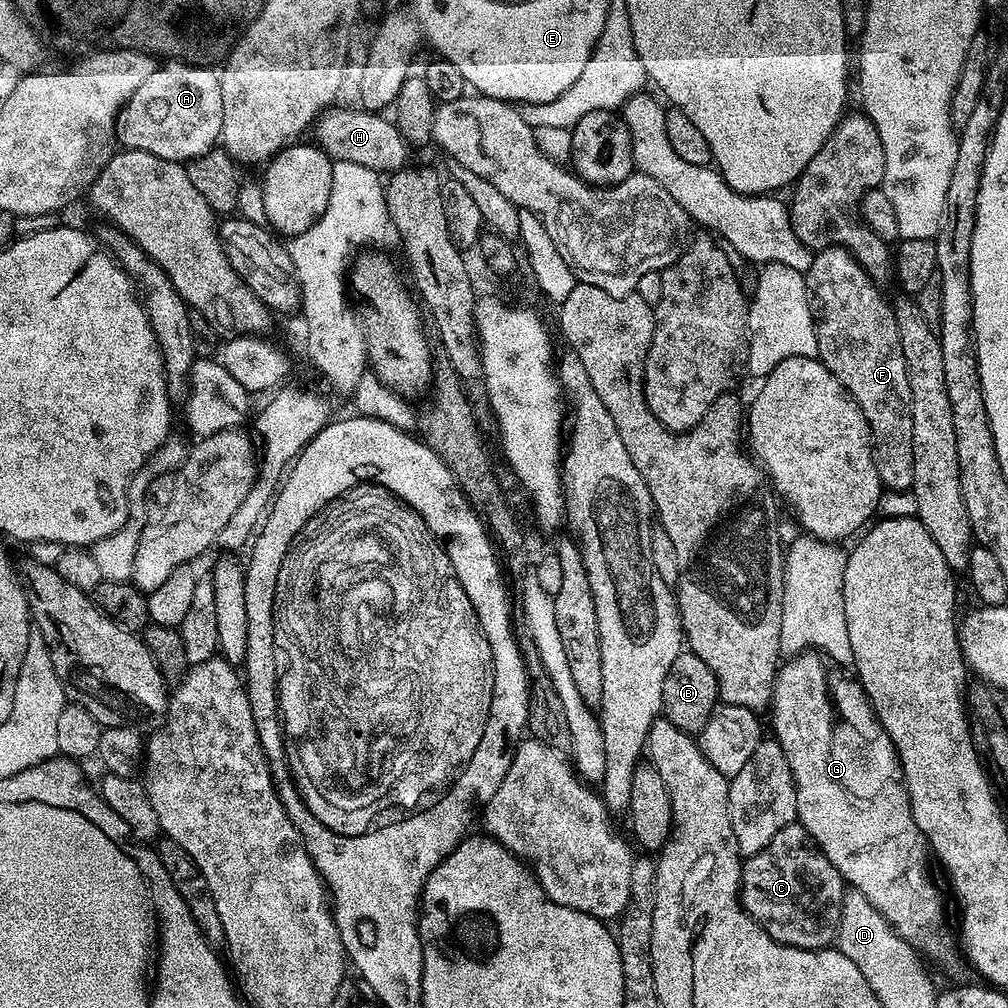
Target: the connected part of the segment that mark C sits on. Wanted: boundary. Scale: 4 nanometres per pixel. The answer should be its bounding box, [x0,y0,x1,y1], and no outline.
[740,822,845,948]

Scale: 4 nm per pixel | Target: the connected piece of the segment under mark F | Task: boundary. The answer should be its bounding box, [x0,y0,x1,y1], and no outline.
[804,248,914,493]

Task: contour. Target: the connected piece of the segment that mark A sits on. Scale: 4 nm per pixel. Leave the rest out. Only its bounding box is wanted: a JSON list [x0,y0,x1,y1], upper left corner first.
[116,62,222,162]

